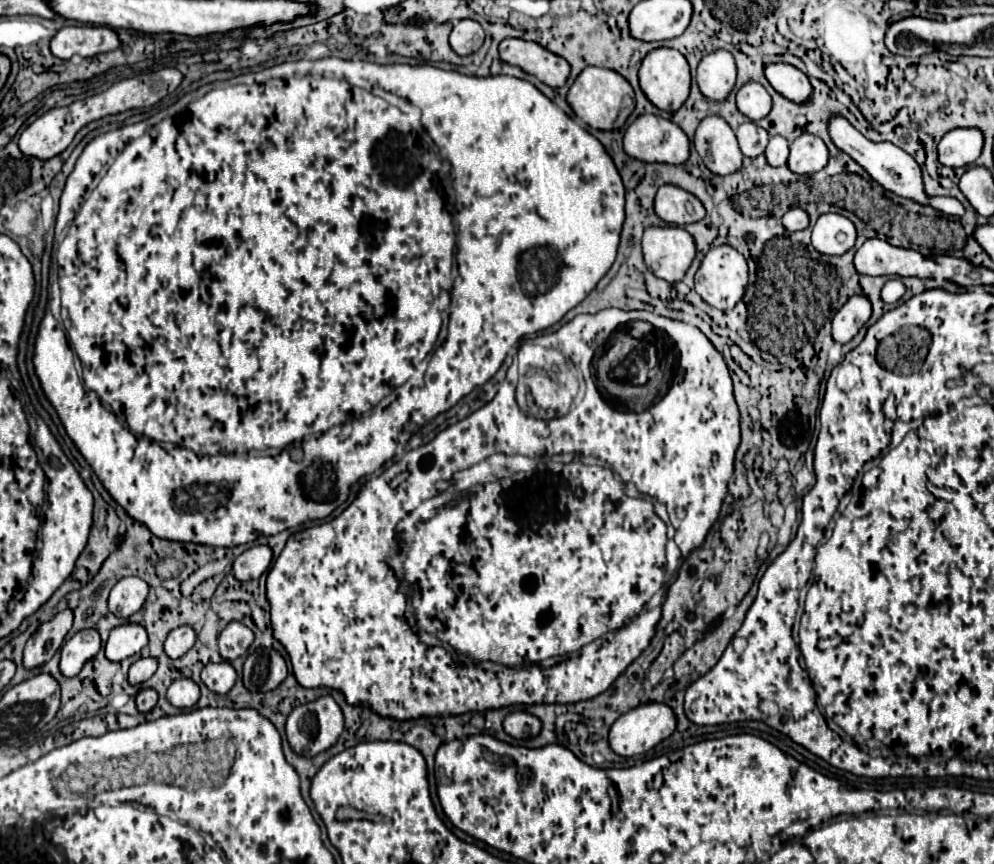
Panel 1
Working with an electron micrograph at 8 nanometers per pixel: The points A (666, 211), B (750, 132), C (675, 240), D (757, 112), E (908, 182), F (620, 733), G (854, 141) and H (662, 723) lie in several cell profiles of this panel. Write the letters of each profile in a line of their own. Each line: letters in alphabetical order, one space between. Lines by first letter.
A
B
C
D
E G
F H

